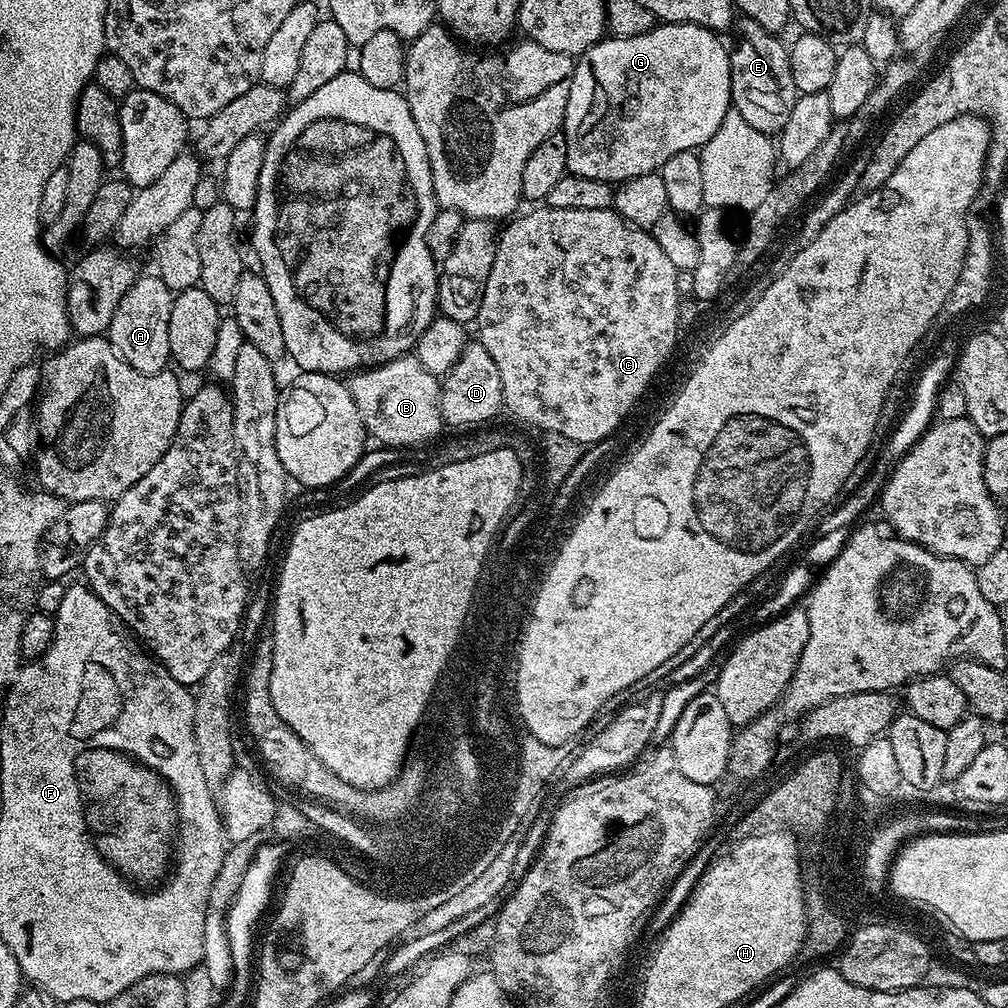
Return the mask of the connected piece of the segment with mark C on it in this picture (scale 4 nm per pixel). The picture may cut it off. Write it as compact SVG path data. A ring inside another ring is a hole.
M547 206L533 208L536 208L533 212L525 216L517 215L503 225L505 228L499 229L494 266L490 266L490 278L486 278L486 294L482 294L482 306L476 315L474 329L480 335L477 336L478 343L486 346L486 354L490 354L490 358L494 358L494 366L498 366L507 411L512 411L522 423L541 428L541 433L553 431L582 445L593 446L609 439L607 436L627 418L628 411L632 412L637 407L645 381L652 376L656 365L660 364L664 355L673 355L676 336L680 332L677 315L682 299L678 290L678 269L670 258L666 258L662 246L658 246L649 229L639 228L624 220L615 207L606 210L558 210Z

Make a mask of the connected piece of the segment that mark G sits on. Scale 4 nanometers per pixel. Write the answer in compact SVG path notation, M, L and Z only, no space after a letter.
M657 23L656 27L650 29L646 34L638 34L634 38L622 38L621 36L612 36L599 40L590 50L586 50L575 61L576 69L570 82L570 98L566 102L566 114L562 131L566 138L566 162L568 163L568 172L573 176L582 178L598 178L605 180L607 184L613 186L630 178L638 178L642 174L659 172L661 166L666 162L666 158L673 154L682 154L703 148L710 138L722 126L726 114L732 108L732 57L730 55L729 45L723 44L721 37L702 26L693 24L666 24Z

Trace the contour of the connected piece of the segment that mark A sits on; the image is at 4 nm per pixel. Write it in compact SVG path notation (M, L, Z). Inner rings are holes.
M155 274L137 275L136 281L122 294L118 310L114 310L106 338L134 370L142 374L163 372L170 364L170 310L174 293Z

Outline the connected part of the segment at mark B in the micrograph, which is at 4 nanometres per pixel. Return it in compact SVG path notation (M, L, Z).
M415 354L399 356L377 368L357 370L347 377L346 383L350 398L354 398L354 406L358 406L358 414L362 414L364 431L371 439L373 436L377 440L377 445L406 450L415 444L428 444L440 431L445 431L446 425L440 409L441 381L430 374L430 370L422 366L422 362L418 362Z

